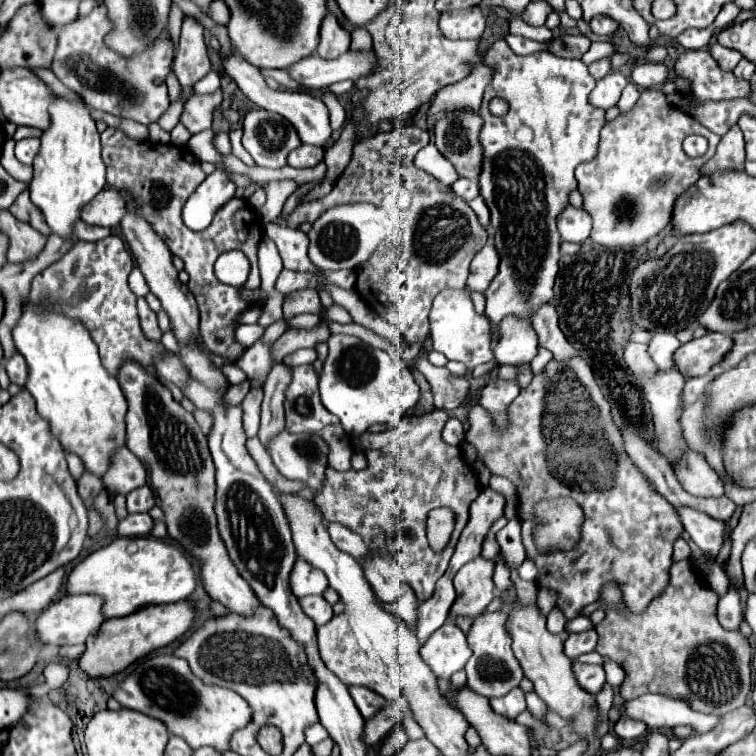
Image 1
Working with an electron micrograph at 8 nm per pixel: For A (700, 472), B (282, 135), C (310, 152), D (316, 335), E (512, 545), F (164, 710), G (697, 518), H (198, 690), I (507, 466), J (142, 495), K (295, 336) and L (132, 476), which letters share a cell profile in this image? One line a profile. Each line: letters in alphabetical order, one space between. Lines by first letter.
A
B
C
D K
E
F H
G
I
J
L

